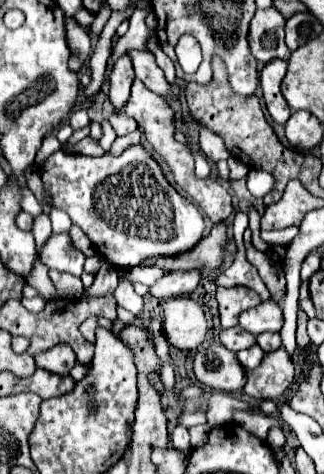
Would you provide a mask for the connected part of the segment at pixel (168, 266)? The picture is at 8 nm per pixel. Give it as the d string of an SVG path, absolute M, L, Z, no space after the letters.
M216 223L206 237L202 237L190 251L150 261L148 267L160 267L164 271L190 271L190 269L208 269L218 271L224 263L226 249L226 223Z

